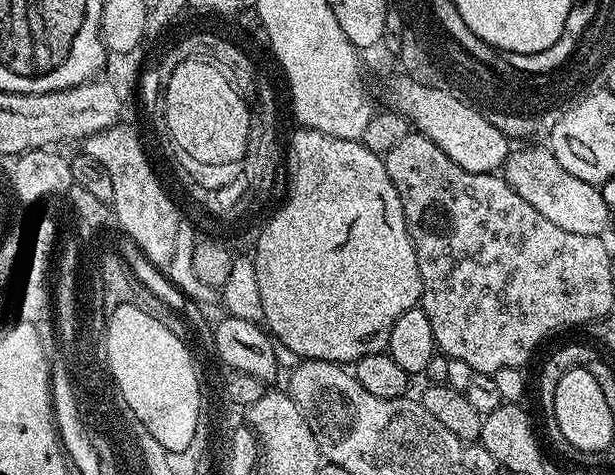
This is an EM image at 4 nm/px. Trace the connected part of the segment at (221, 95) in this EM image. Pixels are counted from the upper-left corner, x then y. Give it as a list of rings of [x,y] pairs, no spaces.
[[[185,61],[175,67],[169,74],[168,85],[165,89],[166,108],[168,109],[168,124],[174,125],[174,138],[182,141],[182,146],[190,149],[193,157],[202,157],[202,161],[234,161],[238,157],[238,153],[242,153],[242,141],[246,141],[246,112],[242,110],[242,105],[238,105],[238,96],[230,93],[230,85],[226,85],[226,81],[222,81],[222,73],[215,65],[209,61]]]

